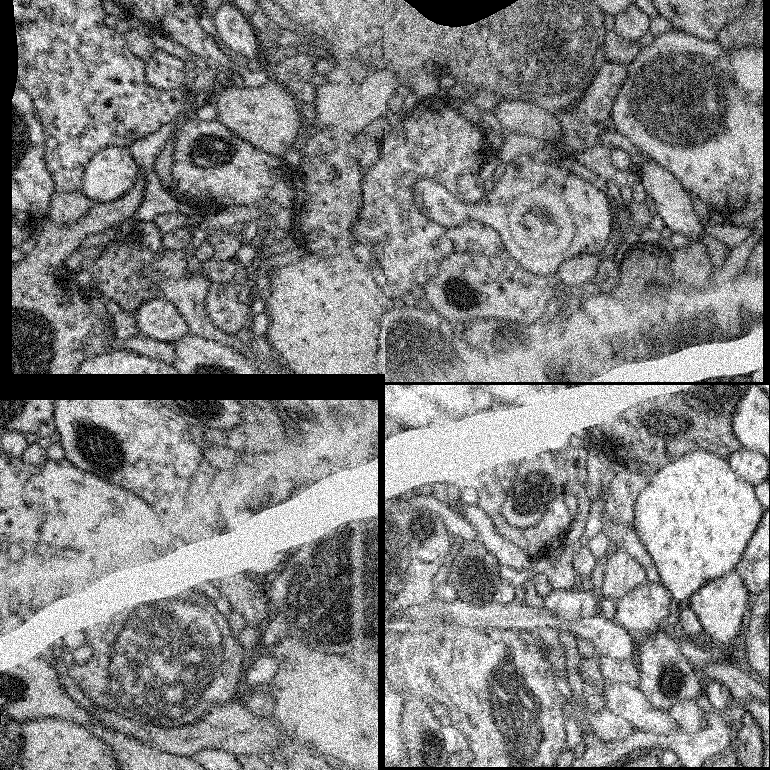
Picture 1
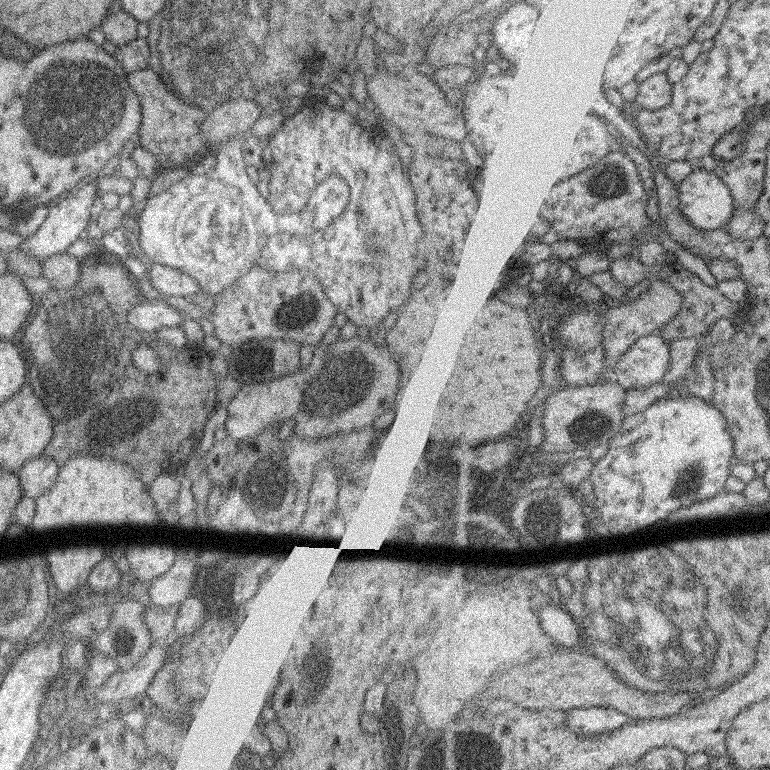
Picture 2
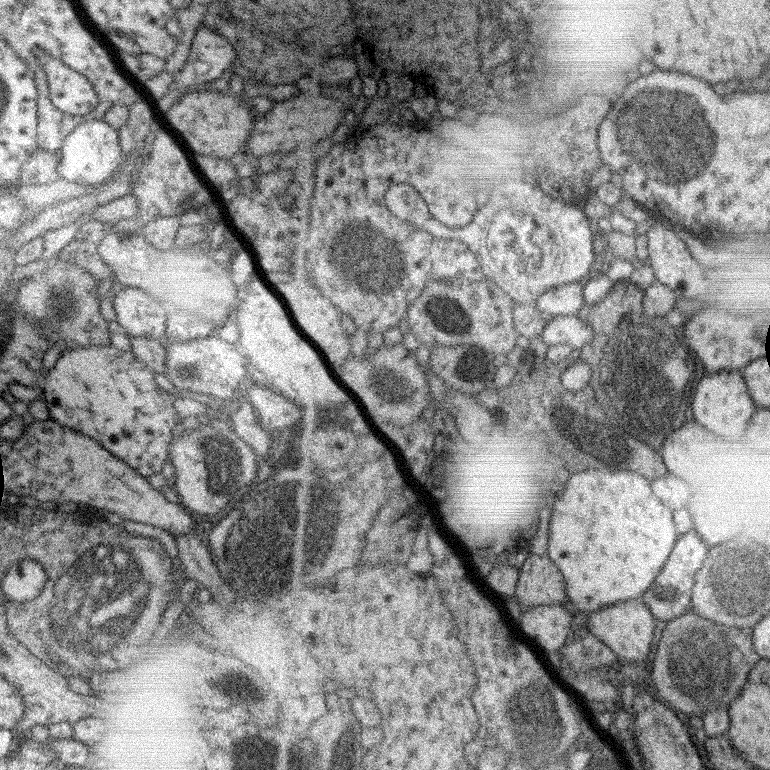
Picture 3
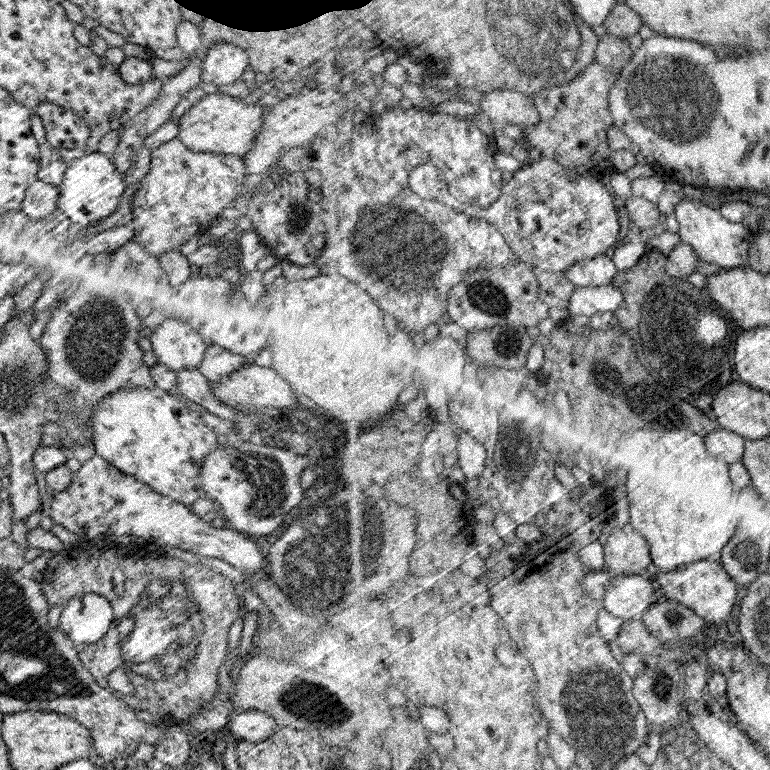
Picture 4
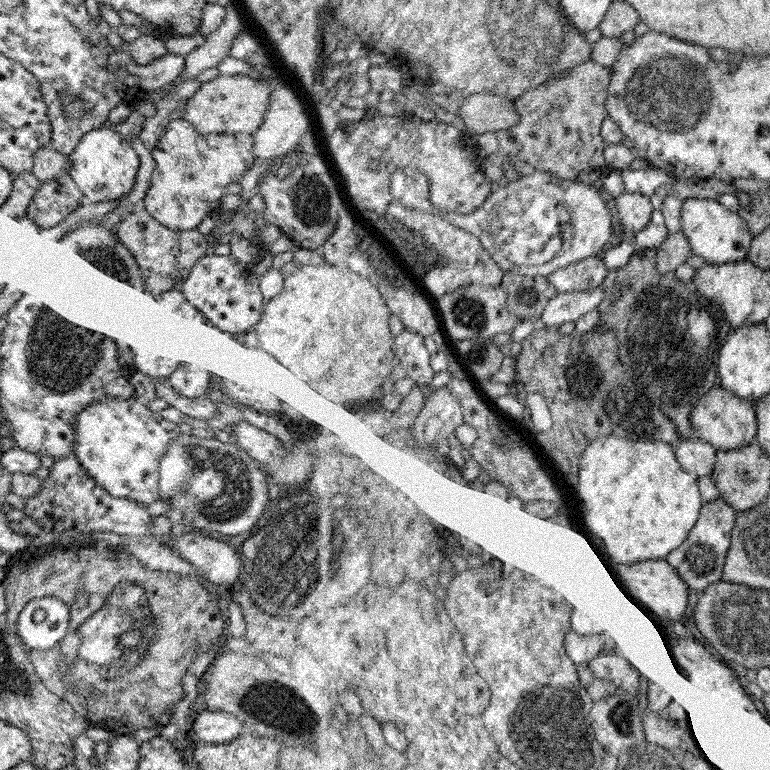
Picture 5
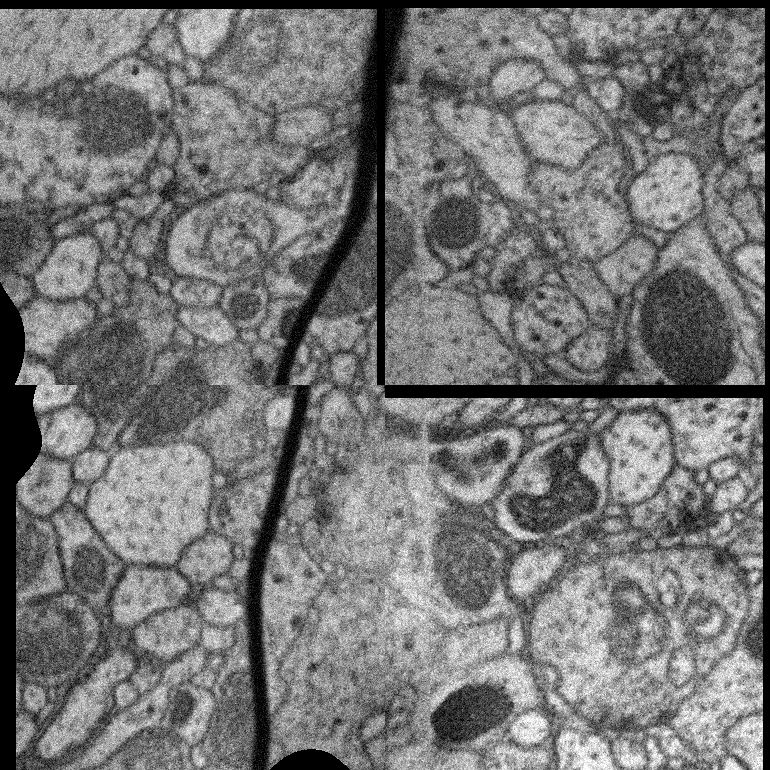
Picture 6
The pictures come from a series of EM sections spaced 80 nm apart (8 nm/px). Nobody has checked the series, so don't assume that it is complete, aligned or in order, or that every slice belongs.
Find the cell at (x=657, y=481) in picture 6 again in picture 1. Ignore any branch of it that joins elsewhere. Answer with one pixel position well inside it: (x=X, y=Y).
(x=111, y=428)

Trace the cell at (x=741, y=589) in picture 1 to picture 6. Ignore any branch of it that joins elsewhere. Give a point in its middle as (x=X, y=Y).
(x=139, y=591)

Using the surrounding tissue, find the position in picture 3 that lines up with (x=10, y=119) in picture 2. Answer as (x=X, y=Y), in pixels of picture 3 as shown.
(x=733, y=152)

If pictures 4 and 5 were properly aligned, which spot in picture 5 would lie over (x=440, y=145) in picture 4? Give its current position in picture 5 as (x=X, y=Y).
(x=421, y=154)

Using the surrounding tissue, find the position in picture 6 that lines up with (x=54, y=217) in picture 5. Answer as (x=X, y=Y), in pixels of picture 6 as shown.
(x=723, y=249)

